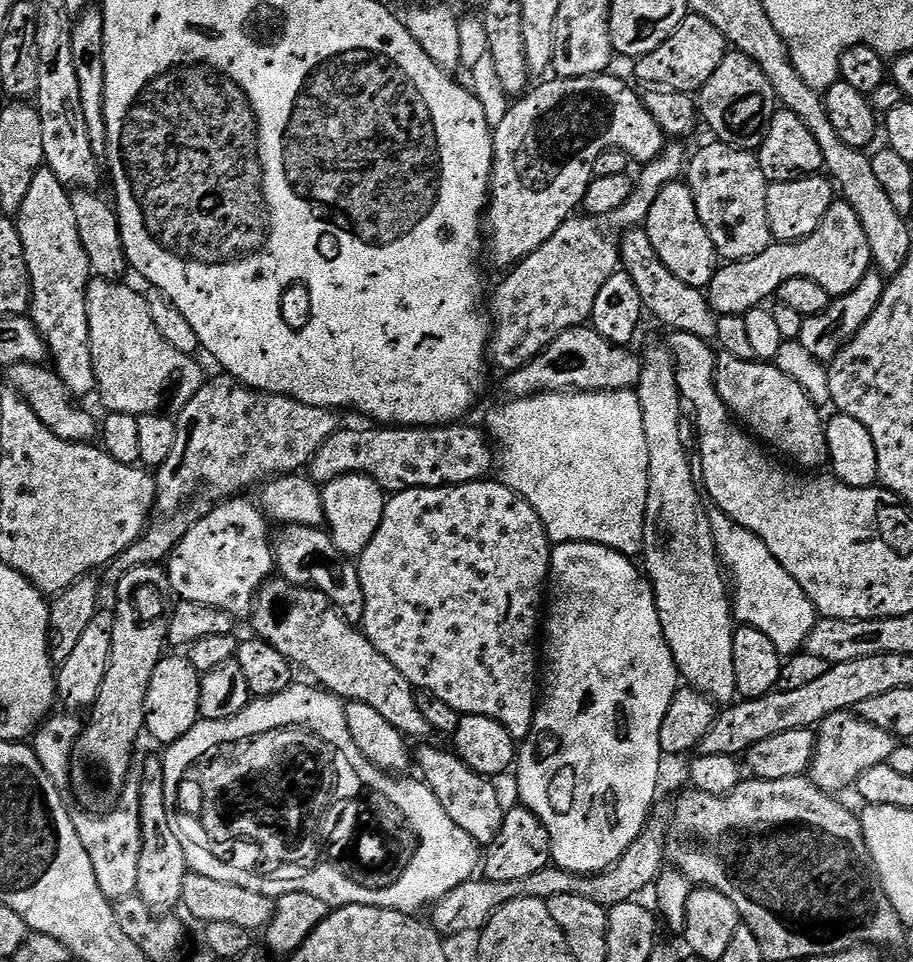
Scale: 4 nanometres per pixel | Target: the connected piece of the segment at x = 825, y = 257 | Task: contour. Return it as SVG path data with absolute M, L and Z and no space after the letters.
M840 198L826 210L826 218L822 218L818 230L804 240L774 242L754 258L717 267L706 295L712 309L720 316L743 316L751 308L761 307L765 303L763 300L771 301L779 293L782 282L790 282L790 278L810 278L810 282L818 282L822 290L835 298L850 294L873 268L866 230L862 230L854 206Z

